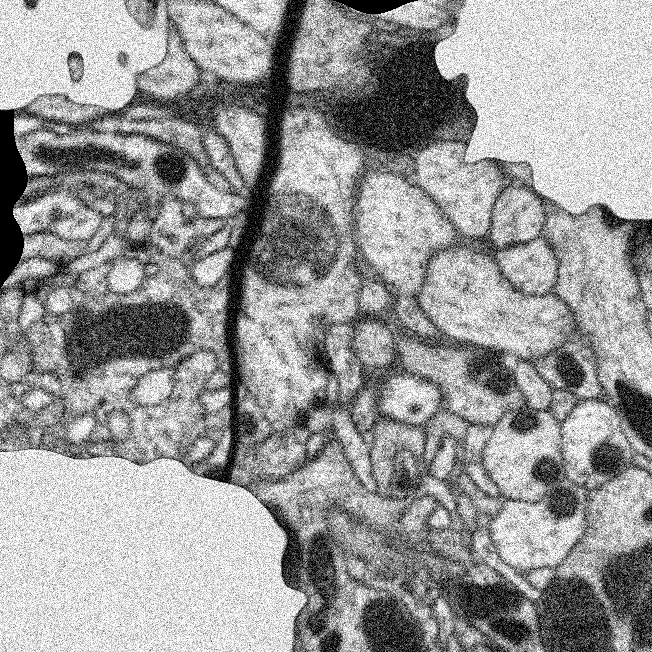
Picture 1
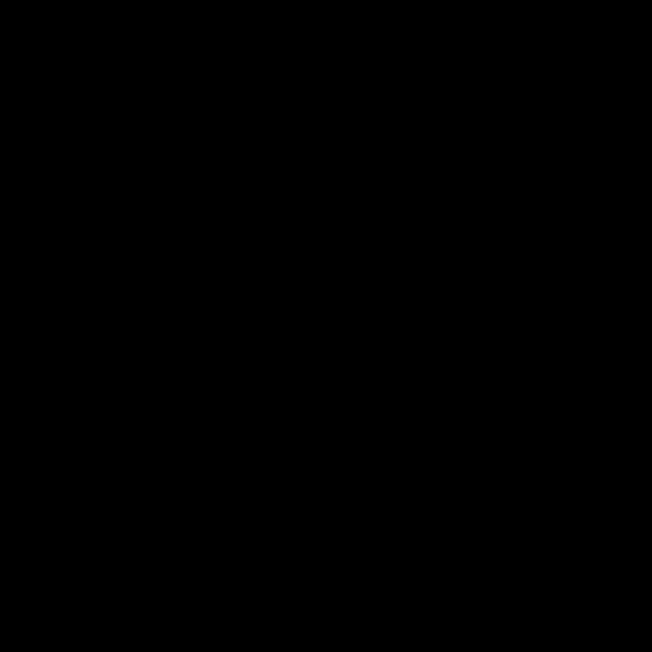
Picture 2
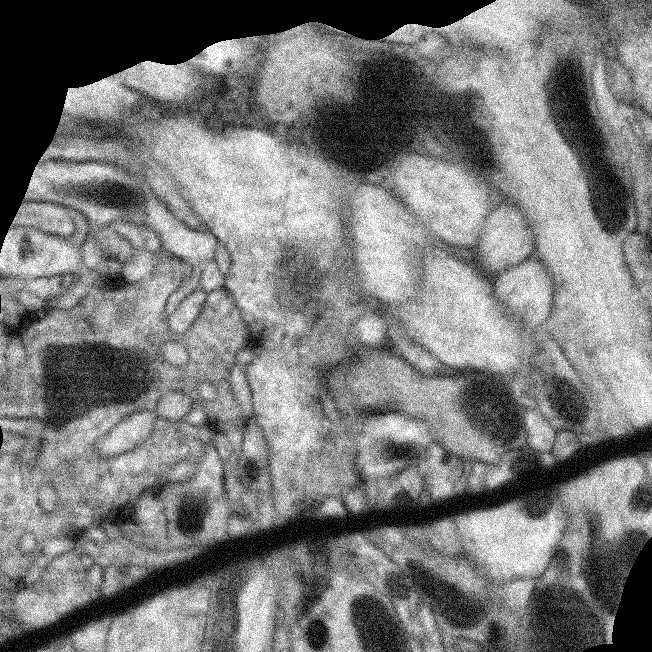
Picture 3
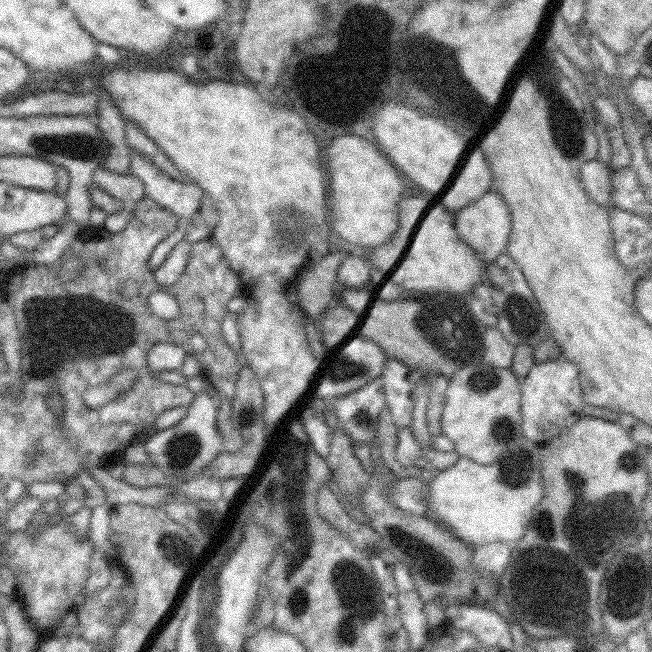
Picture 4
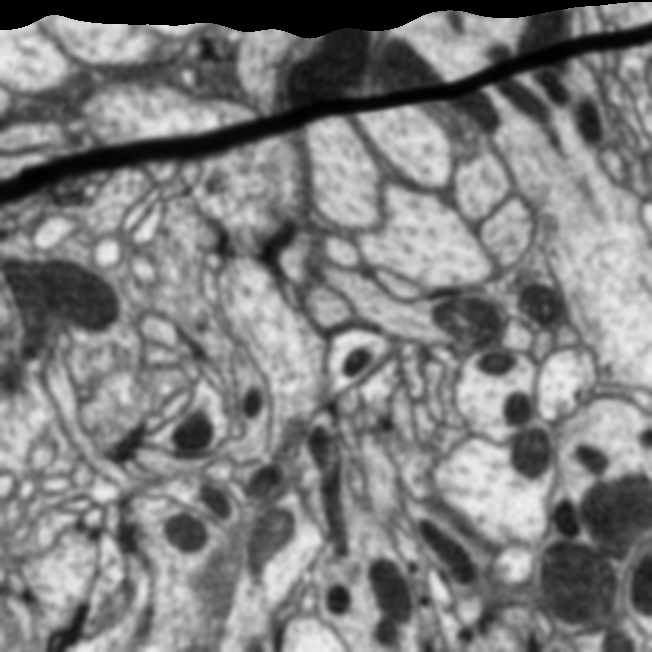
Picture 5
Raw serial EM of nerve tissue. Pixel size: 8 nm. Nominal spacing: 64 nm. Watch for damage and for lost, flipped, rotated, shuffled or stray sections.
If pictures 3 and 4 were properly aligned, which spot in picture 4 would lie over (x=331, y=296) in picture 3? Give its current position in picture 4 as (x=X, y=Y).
(x=318, y=244)

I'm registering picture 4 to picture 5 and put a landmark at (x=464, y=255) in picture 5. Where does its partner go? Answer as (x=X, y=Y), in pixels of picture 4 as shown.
(x=439, y=250)

